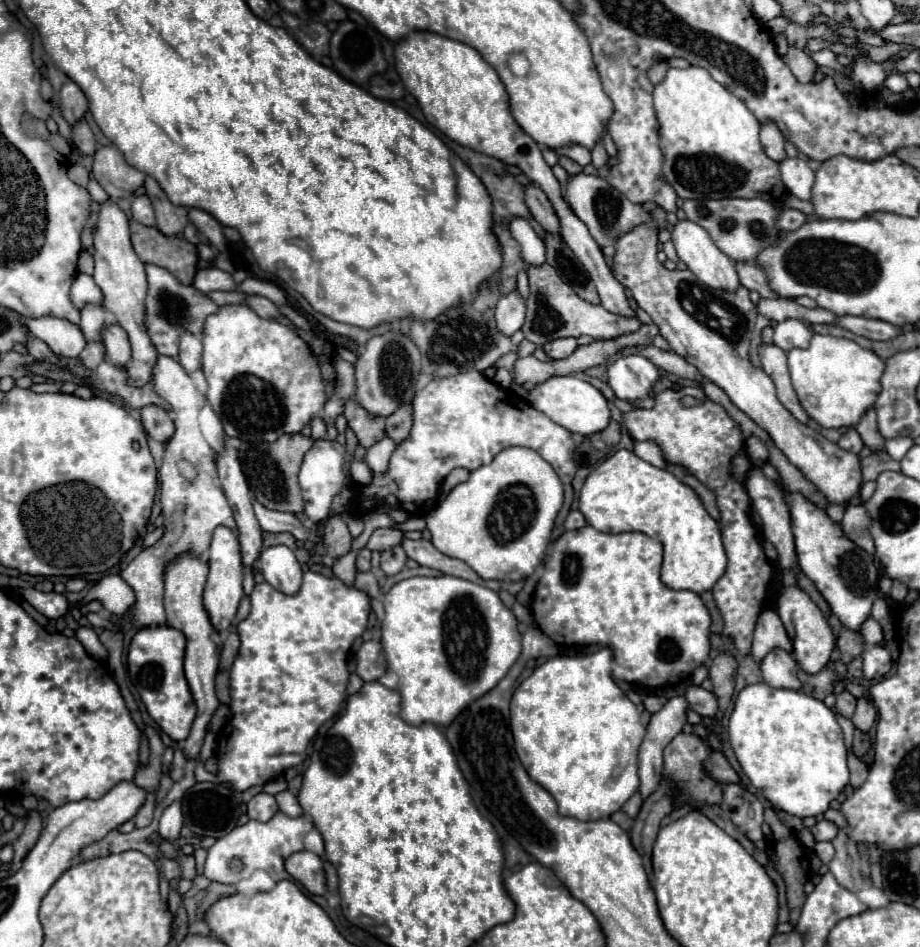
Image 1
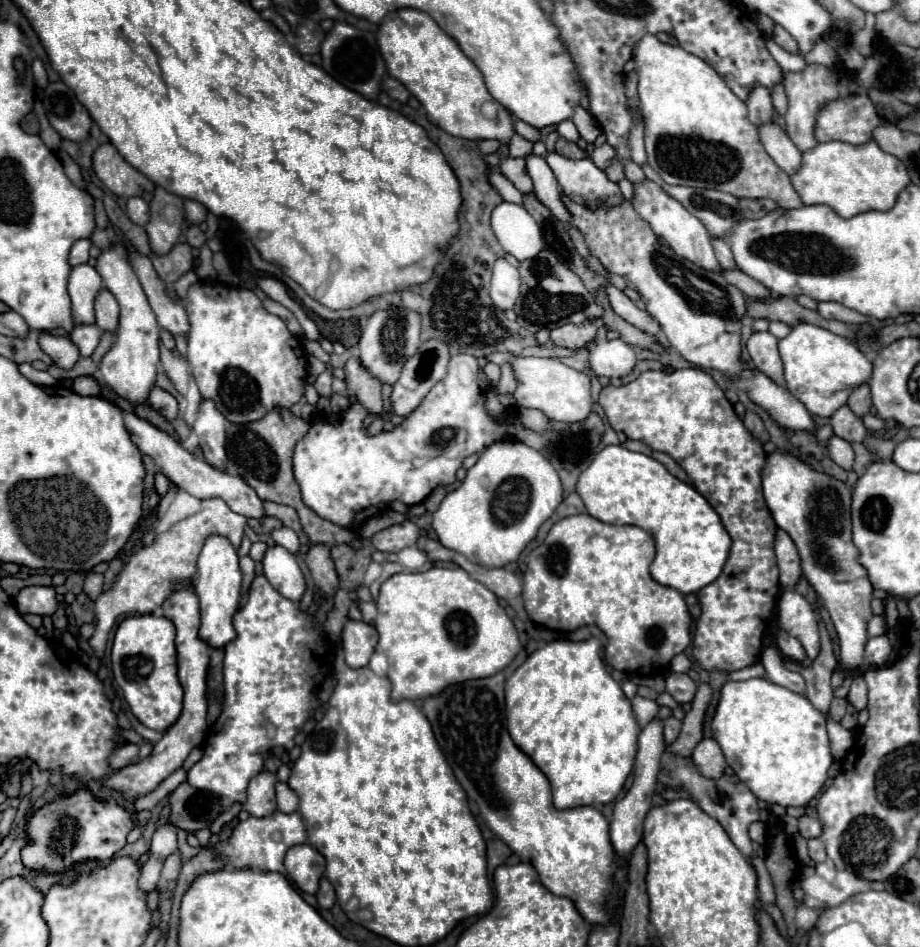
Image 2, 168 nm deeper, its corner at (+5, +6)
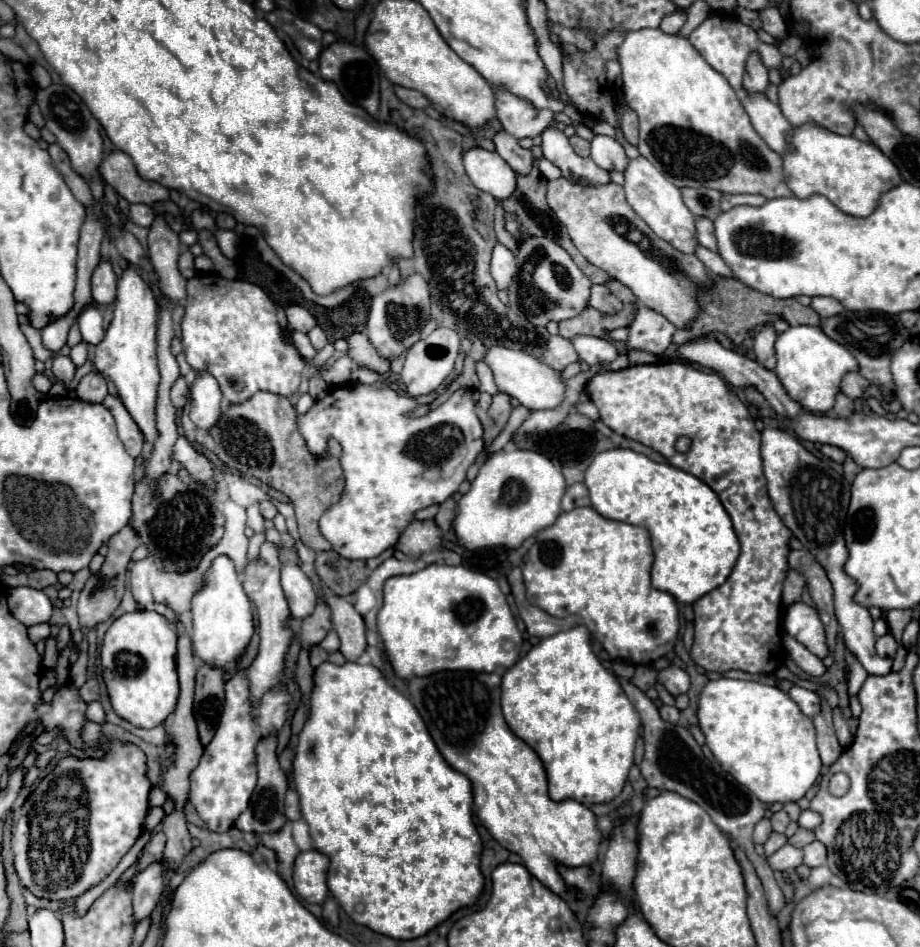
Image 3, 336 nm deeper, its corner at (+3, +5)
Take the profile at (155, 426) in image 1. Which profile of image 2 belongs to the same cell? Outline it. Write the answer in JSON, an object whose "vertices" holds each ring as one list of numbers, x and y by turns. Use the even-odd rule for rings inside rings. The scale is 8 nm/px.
{"vertices":[[154,387,150,397,148,397,148,403,160,411,168,421,172,421,176,415,178,415,178,401,174,395,170,395,168,391,160,389,160,387]]}

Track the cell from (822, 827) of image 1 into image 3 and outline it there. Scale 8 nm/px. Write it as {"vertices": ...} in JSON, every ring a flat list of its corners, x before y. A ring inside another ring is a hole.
{"vertices":[[798,828,796,834,794,834,792,838,788,838,788,842,794,844,794,846,798,846,798,848,804,848,806,844,810,844,810,842,814,842,814,840,816,840,816,838,814,838,814,832,812,832,812,830,806,830,806,828]]}

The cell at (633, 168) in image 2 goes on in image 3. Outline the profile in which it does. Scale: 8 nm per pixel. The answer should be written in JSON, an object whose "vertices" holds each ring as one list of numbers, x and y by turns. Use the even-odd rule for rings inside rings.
{"vertices":[[594,136,590,158,606,172,612,172,612,170,624,172,630,162,630,158,624,152,624,146,610,136]]}

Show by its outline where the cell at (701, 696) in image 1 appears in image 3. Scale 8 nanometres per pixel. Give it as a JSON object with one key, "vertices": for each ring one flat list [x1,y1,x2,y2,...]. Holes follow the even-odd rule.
{"vertices":[[670,666,666,670,662,670,658,674,658,682,664,684,664,688,672,694,672,696,680,696,680,694,686,694,688,688,690,688,690,678,688,674,678,668,678,666]]}

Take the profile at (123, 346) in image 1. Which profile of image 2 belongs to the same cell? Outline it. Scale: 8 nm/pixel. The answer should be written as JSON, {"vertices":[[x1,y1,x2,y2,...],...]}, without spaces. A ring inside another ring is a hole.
{"vertices":[[100,289,94,301,96,325,104,331,114,331,118,325,118,301,108,289]]}

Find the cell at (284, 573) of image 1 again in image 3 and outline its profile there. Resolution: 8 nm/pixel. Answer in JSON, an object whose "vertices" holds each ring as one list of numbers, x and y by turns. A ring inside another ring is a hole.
{"vertices":[[282,564,282,590,288,600,290,612,294,618,306,618,316,606,314,586,310,578,296,564]]}

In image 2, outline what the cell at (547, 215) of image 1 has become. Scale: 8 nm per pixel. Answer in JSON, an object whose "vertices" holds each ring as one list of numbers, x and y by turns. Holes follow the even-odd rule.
{"vertices":[[504,157,500,161,500,171,502,175,506,175,514,185,516,189,520,189,522,193,530,193,532,191,532,179,526,171,526,161,524,157]]}

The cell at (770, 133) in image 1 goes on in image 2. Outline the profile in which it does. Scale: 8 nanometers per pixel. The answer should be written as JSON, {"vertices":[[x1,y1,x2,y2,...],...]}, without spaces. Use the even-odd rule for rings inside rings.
{"vertices":[[756,85,748,99,746,99,746,107,748,107,748,115,750,115,750,121,754,125,760,125,764,121,770,121,772,119,772,99,770,99,770,89,766,89,764,85]]}

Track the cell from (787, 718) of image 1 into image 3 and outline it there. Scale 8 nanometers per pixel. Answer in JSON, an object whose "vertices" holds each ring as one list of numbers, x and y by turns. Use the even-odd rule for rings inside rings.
{"vertices":[[730,678,710,680,698,700,698,722,700,730,706,736,706,746,712,750,720,766,730,772,738,782,742,782,742,786,754,792,764,804,798,802,820,776,822,760,816,746,816,730,812,718,806,718,798,704,778,686]]}

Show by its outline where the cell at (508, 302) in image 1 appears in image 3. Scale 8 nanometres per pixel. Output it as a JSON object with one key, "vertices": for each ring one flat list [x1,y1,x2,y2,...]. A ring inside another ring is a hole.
{"vertices":[[498,242,492,252,492,264,490,264,490,272,492,278,496,280,498,290,508,290,510,282,514,282,514,270,518,270,514,254]]}

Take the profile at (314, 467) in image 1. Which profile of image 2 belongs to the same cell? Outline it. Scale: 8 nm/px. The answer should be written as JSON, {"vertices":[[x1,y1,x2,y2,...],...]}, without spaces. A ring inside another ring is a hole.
{"vertices":[[454,355,450,359,448,375,436,383,430,393,424,397,420,407,412,411,400,425,396,425,392,431,380,431,376,435,368,435,368,429,364,425,364,419,368,417,368,411,360,403,352,403,338,419,336,425,332,425,326,417,318,415,308,433,296,443,294,451,294,477,302,489,302,499,304,503,314,509,322,519,340,525,356,535,356,539,350,543,350,547,360,549,362,547,362,537,360,537,360,527,364,525,366,519,376,517,384,513,392,501,400,501,404,505,420,505,432,489,438,485,452,485,456,481,456,471,462,467,464,457,486,449,498,439,504,437,514,437,538,451,544,451,544,445,548,445,548,437,552,433,534,433,524,429,516,415,510,413,506,423,496,423,494,419,488,417,484,411,484,401,482,393,478,387,478,365,476,357,472,355]]}

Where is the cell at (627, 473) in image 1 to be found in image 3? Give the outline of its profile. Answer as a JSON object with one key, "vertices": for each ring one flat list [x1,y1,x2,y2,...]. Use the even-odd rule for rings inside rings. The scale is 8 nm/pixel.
{"vertices":[[612,448,612,450,600,452,592,460,592,464,586,470,584,484,588,486,592,508,598,514,610,520,642,526,650,532,652,544,656,548,654,566,652,566,652,586,656,590,674,594,674,598,682,604,692,604,706,592,720,586,732,572,732,566,740,552,736,532,718,496,696,476,682,472,670,464,658,464,634,450]]}

